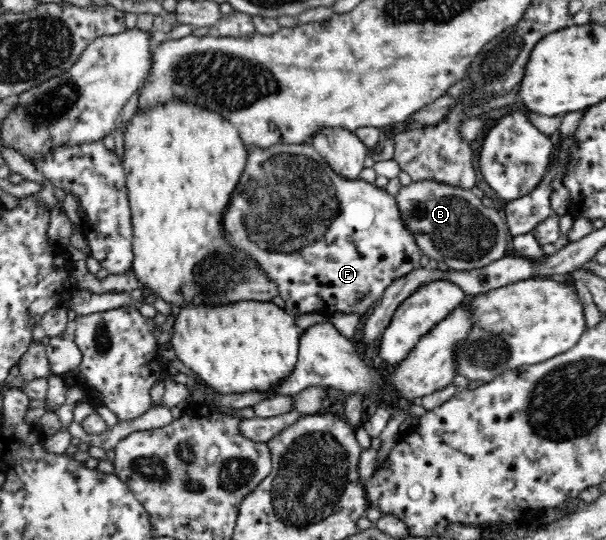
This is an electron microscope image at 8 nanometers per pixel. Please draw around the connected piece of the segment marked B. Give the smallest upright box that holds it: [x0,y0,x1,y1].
[395,180,512,271]

